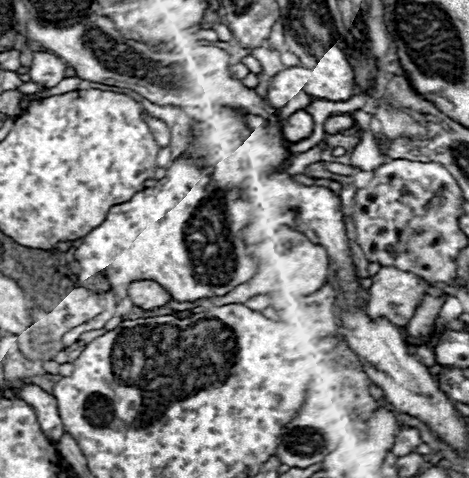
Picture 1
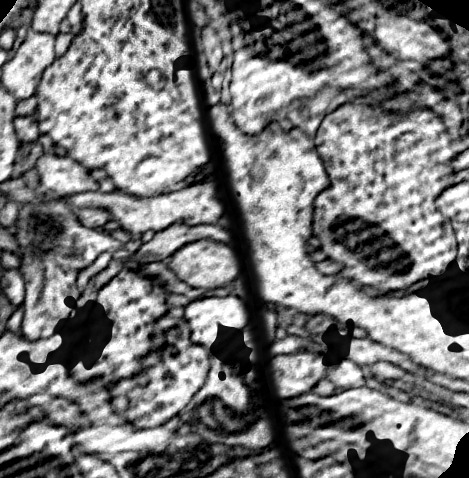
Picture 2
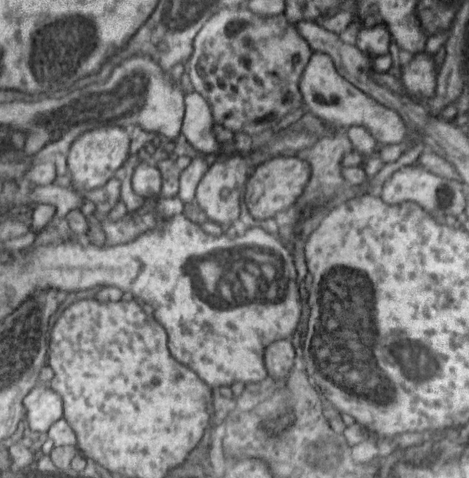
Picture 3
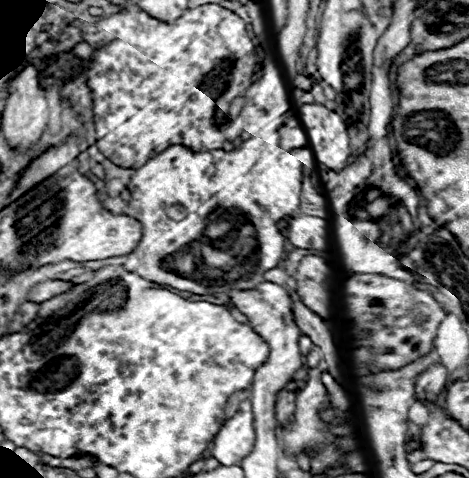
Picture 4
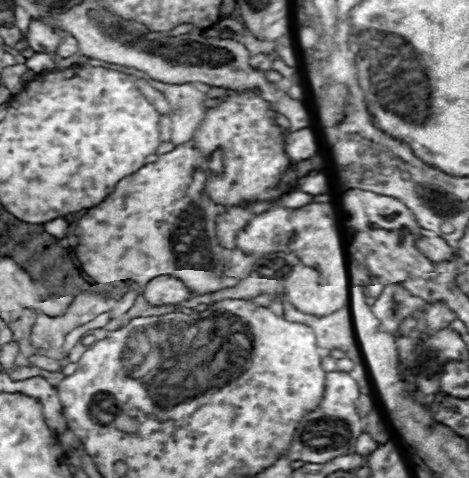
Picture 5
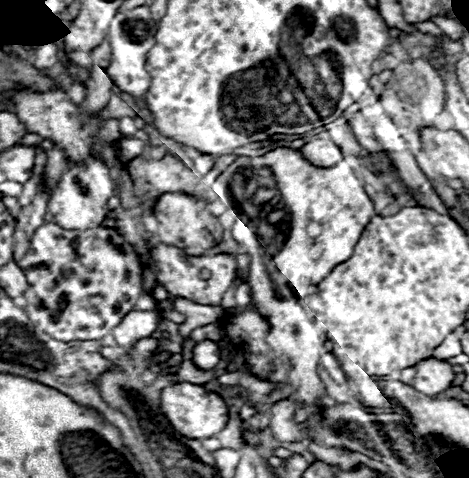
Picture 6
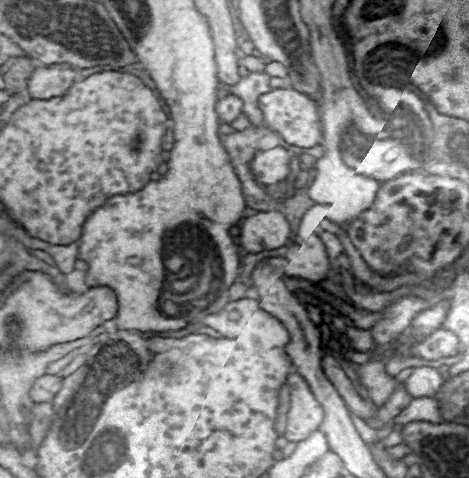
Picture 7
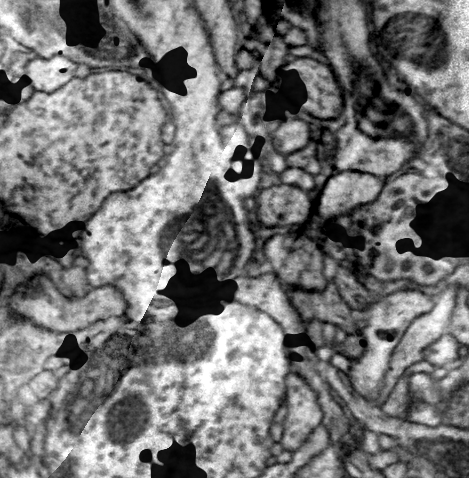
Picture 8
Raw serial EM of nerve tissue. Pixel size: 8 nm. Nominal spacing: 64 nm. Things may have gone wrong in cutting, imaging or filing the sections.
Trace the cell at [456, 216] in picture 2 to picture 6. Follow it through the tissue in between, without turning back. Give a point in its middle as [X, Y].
[433, 376]

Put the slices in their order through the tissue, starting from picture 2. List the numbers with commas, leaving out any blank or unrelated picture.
2, 4, 7, 8, 3, 6, 1, 5

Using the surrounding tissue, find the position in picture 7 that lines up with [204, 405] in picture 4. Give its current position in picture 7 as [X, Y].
[259, 395]

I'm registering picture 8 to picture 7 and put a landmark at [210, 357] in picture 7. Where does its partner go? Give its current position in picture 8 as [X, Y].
[226, 328]

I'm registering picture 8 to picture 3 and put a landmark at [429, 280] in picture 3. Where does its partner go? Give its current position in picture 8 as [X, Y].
[212, 423]

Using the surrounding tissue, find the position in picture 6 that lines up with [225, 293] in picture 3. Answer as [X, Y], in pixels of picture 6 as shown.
[277, 220]

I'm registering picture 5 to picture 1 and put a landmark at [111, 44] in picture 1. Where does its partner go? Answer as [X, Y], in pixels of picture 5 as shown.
[112, 20]

